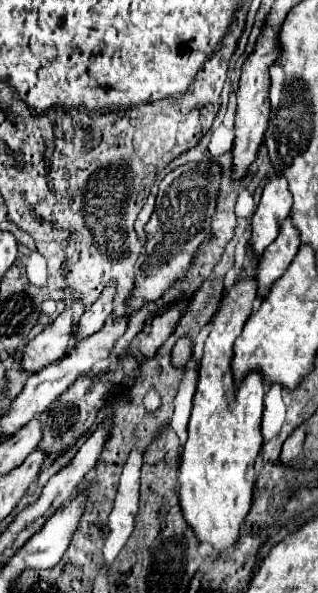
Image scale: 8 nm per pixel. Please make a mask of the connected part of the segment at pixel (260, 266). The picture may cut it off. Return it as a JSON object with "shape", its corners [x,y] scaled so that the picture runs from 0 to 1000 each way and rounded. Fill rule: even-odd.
{"shape":[[[912,366],[887,376],[881,383],[881,396],[868,400],[868,406],[855,410],[855,417],[843,417],[818,433],[811,444],[799,450],[805,460],[805,501],[811,508],[824,508],[849,484],[868,477],[868,470],[881,470],[881,464],[899,460],[899,454],[912,450],[918,437],[931,433],[943,417],[943,400],[937,390],[925,386]]]}

